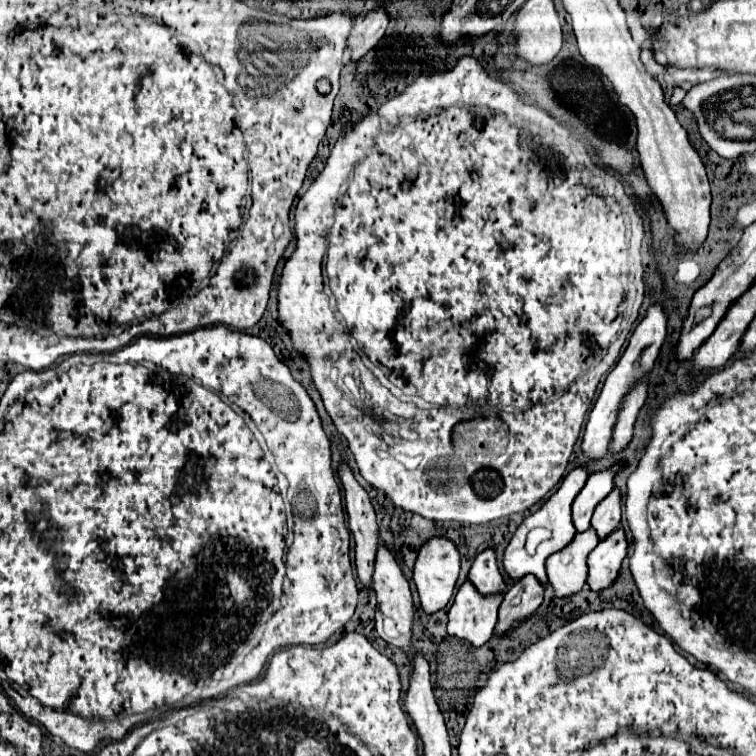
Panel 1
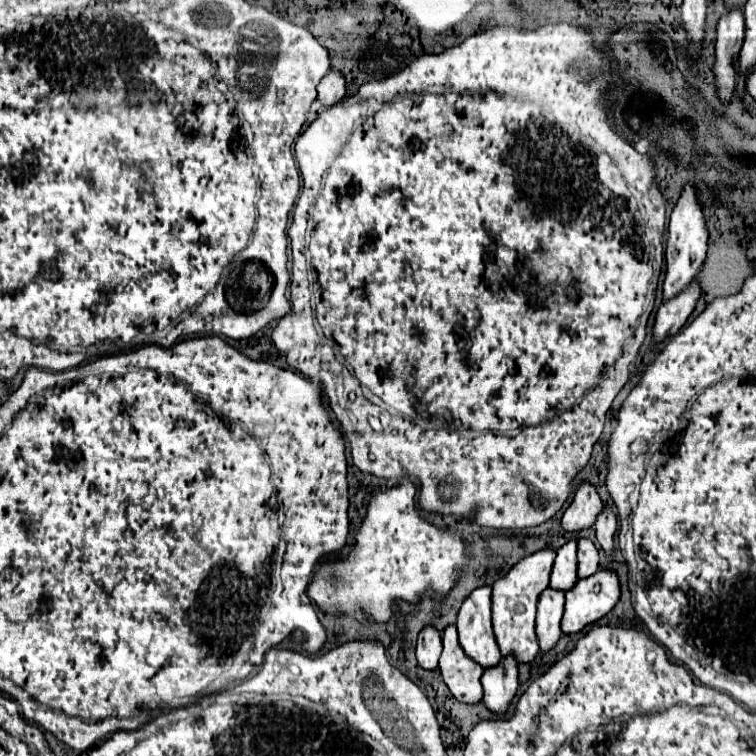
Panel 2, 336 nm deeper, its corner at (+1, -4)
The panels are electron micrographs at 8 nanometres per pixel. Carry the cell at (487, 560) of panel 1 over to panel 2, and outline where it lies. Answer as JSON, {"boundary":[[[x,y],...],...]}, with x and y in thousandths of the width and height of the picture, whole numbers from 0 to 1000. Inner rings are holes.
{"boundary":[[[634,776],[612,795],[604,835],[615,866],[631,874],[639,885],[655,882],[663,874],[649,829],[649,776]]]}

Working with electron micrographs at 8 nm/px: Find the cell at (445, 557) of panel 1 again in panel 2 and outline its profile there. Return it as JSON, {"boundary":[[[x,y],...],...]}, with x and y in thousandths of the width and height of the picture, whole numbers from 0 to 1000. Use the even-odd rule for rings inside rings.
{"boundary":[[[565,829],[557,835],[552,845],[552,874],[560,885],[575,888],[581,880],[581,866],[583,866],[583,840],[573,832]]]}

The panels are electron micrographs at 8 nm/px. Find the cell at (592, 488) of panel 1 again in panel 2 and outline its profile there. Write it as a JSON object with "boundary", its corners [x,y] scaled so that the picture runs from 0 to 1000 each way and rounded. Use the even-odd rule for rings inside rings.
{"boundary":[[[753,713],[737,729],[726,776],[734,782],[750,782],[761,776],[761,769],[763,769],[763,716]]]}

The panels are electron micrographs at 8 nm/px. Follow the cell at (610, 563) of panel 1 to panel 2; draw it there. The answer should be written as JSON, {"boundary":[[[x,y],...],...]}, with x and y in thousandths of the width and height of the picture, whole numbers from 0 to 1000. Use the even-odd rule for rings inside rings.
{"boundary":[[[798,753],[776,766],[766,766],[763,774],[747,784],[747,811],[742,832],[747,840],[761,840],[776,827],[800,816],[819,795],[816,758]]]}

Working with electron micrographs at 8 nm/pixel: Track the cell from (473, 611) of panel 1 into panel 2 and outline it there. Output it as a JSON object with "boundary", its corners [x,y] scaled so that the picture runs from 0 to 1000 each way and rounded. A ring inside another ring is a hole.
{"boundary":[[[602,827],[591,829],[586,837],[586,864],[581,872],[581,888],[599,917],[599,922],[615,933],[631,933],[639,925],[639,909],[636,909],[636,893],[639,882],[628,874],[623,874],[607,848],[604,848],[604,832]]]}

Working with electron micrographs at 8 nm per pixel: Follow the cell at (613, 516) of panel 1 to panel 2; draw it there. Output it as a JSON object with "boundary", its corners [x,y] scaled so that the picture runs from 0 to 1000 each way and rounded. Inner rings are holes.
{"boundary":[[[766,713],[763,718],[763,766],[784,761],[792,750],[792,729],[779,713]]]}

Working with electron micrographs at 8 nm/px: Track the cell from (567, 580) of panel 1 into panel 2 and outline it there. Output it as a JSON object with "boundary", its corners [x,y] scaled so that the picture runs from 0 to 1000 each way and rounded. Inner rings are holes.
{"boundary":[[[721,779],[710,798],[710,848],[716,864],[729,861],[737,848],[742,845],[742,816],[745,816],[745,800],[747,800],[747,784]]]}

